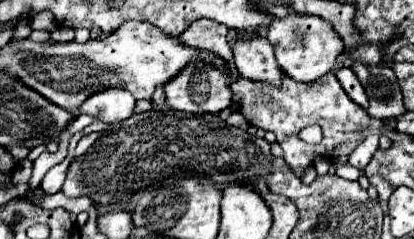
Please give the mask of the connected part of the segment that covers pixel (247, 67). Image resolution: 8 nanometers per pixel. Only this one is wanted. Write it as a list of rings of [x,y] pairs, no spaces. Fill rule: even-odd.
[[[264,36],[256,38],[234,38],[230,44],[238,72],[244,78],[276,82],[280,84],[280,68],[274,56],[274,48]]]

